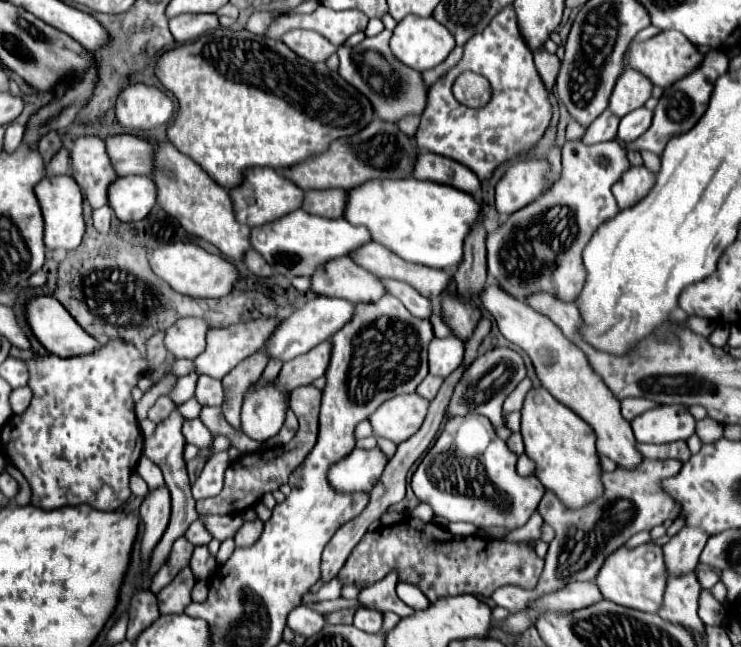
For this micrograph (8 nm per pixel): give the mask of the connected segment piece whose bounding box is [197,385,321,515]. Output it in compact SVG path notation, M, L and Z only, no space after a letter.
M313 385L297 387L291 393L291 409L299 419L299 429L297 429L295 437L291 439L291 443L275 447L275 449L261 449L261 451L255 451L255 453L247 453L247 455L241 455L239 459L231 461L227 471L225 471L225 487L223 487L223 491L219 495L215 495L215 497L197 501L199 513L207 513L207 515L243 513L243 509L249 509L249 507L257 505L263 499L265 493L277 491L283 483L287 483L289 475L295 471L295 467L299 467L303 463L303 459L307 457L307 453L315 445L319 405L321 405L321 391L319 389L315 389Z

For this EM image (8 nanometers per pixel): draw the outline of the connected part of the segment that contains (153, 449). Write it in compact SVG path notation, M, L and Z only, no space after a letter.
M173 411L163 423L157 425L155 433L153 433L151 437L147 437L145 443L143 443L143 455L145 455L147 459L151 459L151 461L163 471L165 485L167 485L167 489L169 489L169 493L171 493L171 521L169 521L169 527L167 527L165 535L161 537L159 545L155 547L155 551L153 551L153 555L151 555L151 567L149 567L149 575L147 575L145 583L143 583L143 589L149 589L151 575L163 565L167 553L171 551L171 543L173 543L177 537L181 537L181 535L187 531L187 527L197 519L195 499L193 499L193 495L191 495L189 477L187 477L187 471L185 471L185 463L183 463L183 445L185 445L185 439L183 439L183 435L181 435L181 423L183 423L183 417L181 417L177 411Z

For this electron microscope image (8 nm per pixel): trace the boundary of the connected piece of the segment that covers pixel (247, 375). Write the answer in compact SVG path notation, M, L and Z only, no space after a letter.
M263 349L255 355L251 355L249 359L243 359L225 379L223 379L223 389L225 389L225 401L223 401L223 415L227 419L227 423L231 423L231 427L235 431L241 433L241 405L243 405L243 395L249 389L249 385L253 385L259 375L263 373L265 365L267 365L267 357L263 357Z

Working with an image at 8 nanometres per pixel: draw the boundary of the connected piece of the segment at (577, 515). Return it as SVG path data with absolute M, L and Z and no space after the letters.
M643 459L643 463L635 471L625 471L625 469L617 467L617 471L613 471L613 473L603 473L605 495L599 497L589 507L583 507L579 511L567 511L561 505L561 501L551 491L547 491L539 503L539 513L541 513L543 521L553 527L555 537L549 543L549 551L545 557L545 569L539 579L539 585L533 591L525 591L515 585L499 587L491 595L491 599L499 607L505 607L511 613L523 611L529 601L541 597L543 593L563 587L563 577L559 573L559 557L565 551L571 553L571 557L569 557L571 565L573 563L575 565L577 563L599 563L599 561L605 561L607 555L617 551L635 533L651 531L653 527L661 525L665 519L677 519L677 515L681 513L681 505L663 491L661 481L673 477L675 473L679 473L679 469L681 469L681 463L675 459L667 459L667 461Z

